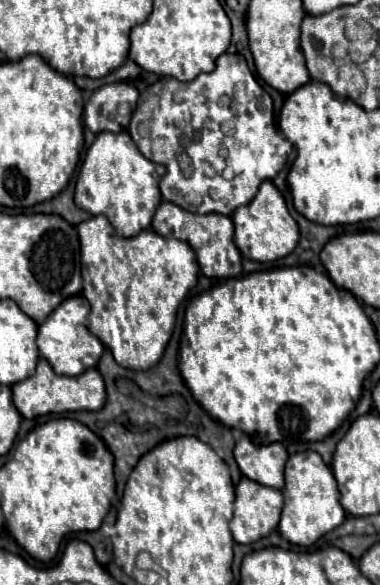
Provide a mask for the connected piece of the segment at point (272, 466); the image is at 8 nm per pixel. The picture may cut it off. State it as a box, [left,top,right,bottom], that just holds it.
[233,434,287,490]

